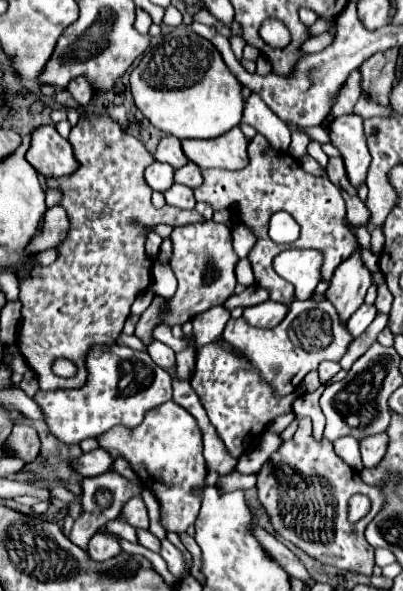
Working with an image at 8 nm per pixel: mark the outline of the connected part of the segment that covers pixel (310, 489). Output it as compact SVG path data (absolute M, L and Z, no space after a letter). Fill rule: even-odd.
M307 417L299 421L295 435L285 441L259 469L257 491L275 531L283 539L291 541L325 565L371 575L375 565L373 547L365 541L363 531L385 507L385 495L377 487L365 485L359 473L333 451L333 445L327 439L317 443L311 435L311 421ZM353 493L365 493L371 499L371 511L359 523L347 521L347 501Z

